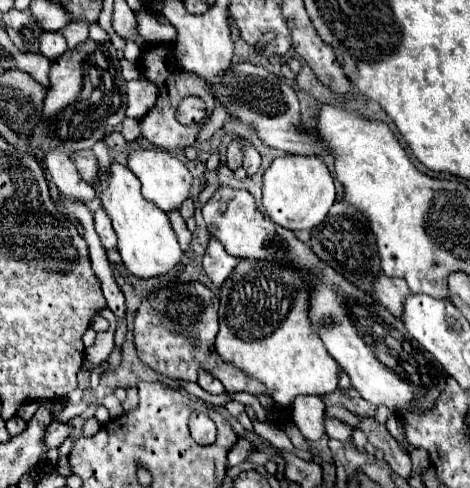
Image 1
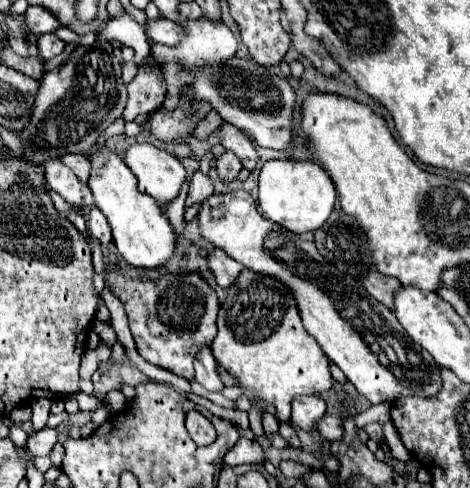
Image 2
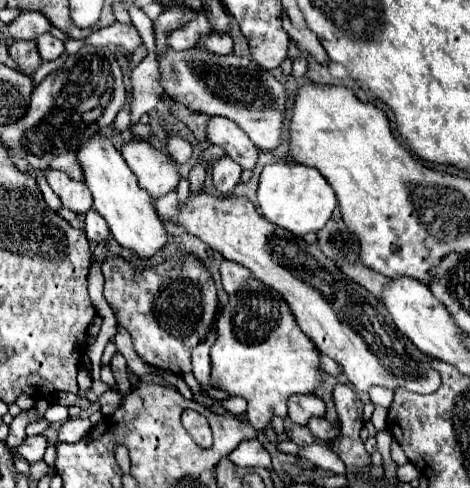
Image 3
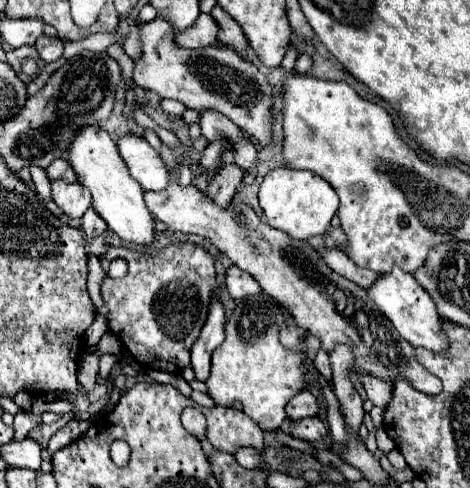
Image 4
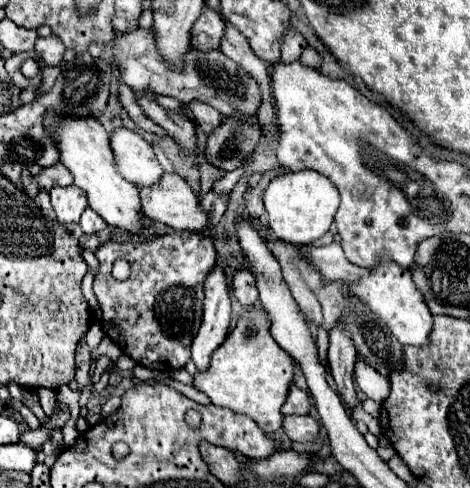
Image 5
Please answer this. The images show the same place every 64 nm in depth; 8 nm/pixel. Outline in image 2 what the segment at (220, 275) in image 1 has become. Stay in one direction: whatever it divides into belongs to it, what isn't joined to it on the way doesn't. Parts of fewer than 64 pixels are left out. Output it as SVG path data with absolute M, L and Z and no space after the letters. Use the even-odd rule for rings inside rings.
M214 248L208 254L208 268L214 274L214 280L220 288L228 288L228 284L232 284L232 280L236 280L236 276L240 274L242 264L238 264L236 260L232 260L228 254L224 254L220 248Z

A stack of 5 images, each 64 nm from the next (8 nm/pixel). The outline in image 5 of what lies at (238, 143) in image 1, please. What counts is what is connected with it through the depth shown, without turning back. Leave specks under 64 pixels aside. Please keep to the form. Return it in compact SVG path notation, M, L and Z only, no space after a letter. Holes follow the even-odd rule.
M212 190L202 198L202 204L204 208L208 208L210 216L212 216L212 224L218 224L222 214L226 212L226 206L228 206L228 194L214 194Z

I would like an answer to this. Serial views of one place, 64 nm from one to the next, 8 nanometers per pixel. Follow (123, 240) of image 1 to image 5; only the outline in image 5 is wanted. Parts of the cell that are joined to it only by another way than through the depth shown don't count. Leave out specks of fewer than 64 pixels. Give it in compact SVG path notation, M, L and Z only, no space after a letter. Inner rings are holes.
M48 112L44 118L46 128L52 132L58 148L60 148L60 162L72 172L74 184L88 194L88 204L96 210L110 226L116 226L128 234L140 234L142 230L142 206L140 206L140 192L138 186L128 182L120 172L116 172L116 160L110 148L110 134L104 126L92 120L68 120L58 118L54 112Z

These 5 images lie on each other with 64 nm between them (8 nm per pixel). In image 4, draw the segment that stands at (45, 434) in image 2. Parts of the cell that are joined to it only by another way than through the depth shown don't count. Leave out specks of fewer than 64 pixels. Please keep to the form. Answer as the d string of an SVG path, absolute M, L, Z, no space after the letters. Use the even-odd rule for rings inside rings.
M24 438L20 442L8 442L2 446L4 460L14 468L40 468L40 444L32 438Z

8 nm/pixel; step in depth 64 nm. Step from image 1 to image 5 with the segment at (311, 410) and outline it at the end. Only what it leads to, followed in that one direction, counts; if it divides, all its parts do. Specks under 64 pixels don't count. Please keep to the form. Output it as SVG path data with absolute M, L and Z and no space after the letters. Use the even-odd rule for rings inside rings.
M292 386L292 388L290 388L290 394L288 394L288 400L286 400L286 404L282 406L282 414L284 414L284 416L308 414L310 408L312 408L312 406L310 406L308 392L302 392L298 386Z

